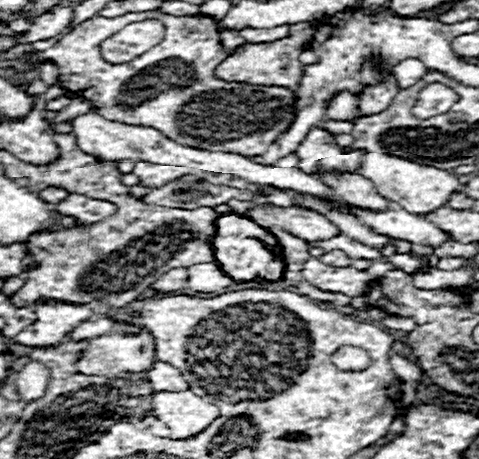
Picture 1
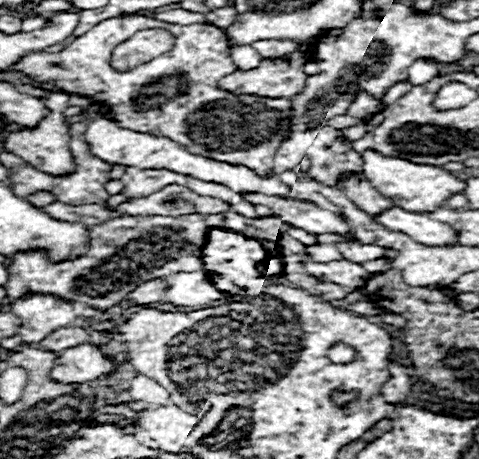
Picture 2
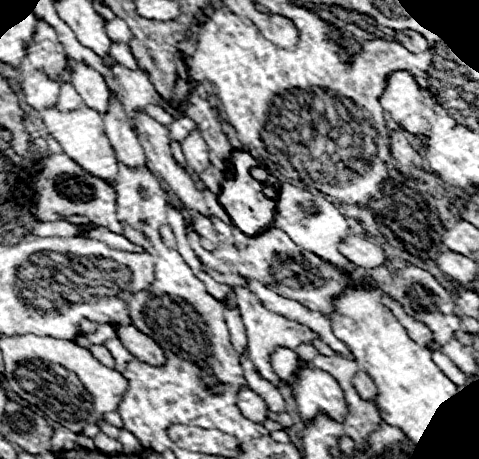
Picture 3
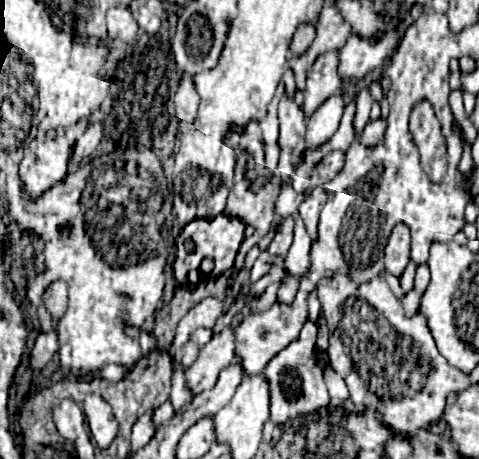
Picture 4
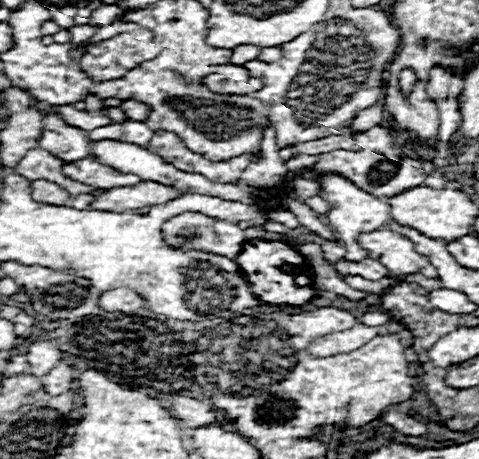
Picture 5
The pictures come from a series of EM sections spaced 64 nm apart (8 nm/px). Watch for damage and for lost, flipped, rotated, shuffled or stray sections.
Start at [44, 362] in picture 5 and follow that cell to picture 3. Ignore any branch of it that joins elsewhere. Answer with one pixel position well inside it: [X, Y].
[462, 268]

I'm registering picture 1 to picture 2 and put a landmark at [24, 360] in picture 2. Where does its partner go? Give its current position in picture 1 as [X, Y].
[42, 356]

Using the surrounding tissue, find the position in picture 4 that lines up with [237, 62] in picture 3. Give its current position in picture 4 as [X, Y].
[105, 321]

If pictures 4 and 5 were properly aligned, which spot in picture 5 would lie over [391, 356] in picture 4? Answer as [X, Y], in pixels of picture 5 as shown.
[331, 64]

